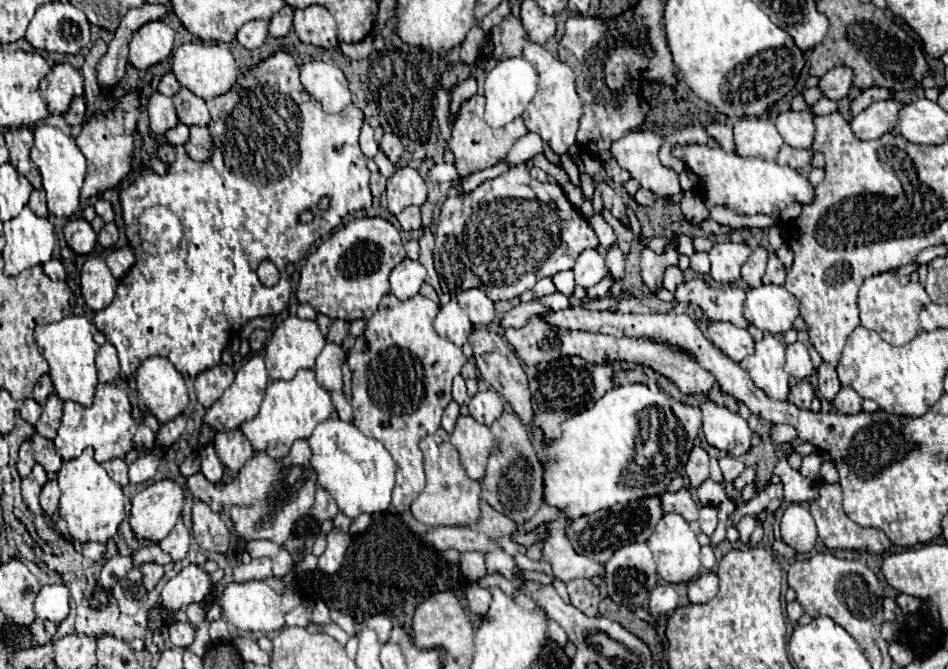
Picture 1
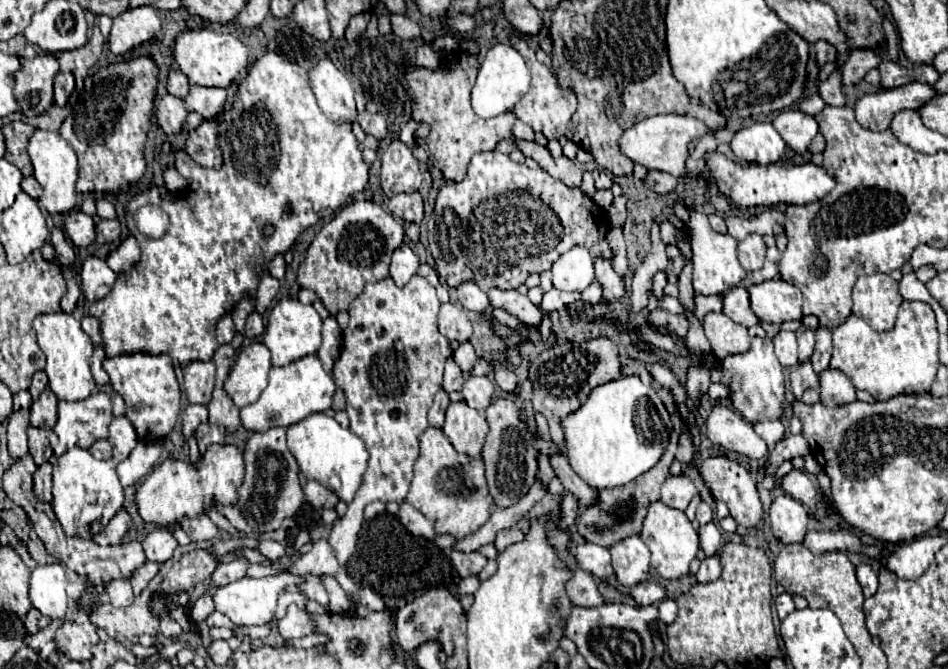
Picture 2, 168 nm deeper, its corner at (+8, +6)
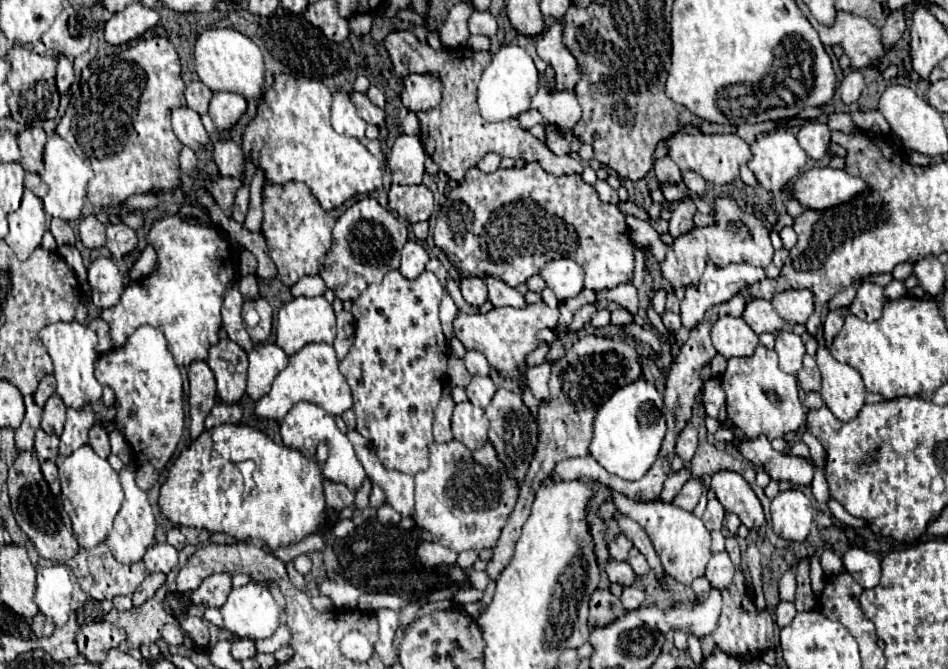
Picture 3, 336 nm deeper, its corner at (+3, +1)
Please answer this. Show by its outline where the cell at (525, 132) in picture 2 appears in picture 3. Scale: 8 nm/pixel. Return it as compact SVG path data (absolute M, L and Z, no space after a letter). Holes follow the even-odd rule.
M527 110L527 112L523 112L519 118L519 124L521 124L521 128L525 128L525 130L529 130L529 128L533 128L535 124L543 124L543 116L537 112L537 110Z

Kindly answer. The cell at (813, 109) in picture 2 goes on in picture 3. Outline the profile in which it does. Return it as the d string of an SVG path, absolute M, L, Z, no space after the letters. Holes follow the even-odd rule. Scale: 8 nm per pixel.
M831 112L831 114L827 114L827 126L831 130L841 130L841 132L851 132L853 128L857 128L851 122L849 114L843 114L843 112Z

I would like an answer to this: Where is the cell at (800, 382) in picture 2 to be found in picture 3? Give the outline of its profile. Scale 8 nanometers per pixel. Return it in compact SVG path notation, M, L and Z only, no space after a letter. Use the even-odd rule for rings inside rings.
M805 356L803 368L797 372L797 380L805 392L817 392L821 388L821 372L813 356Z

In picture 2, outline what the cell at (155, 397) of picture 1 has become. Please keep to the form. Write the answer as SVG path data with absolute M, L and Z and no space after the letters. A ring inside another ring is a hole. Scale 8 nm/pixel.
M126 353L118 357L106 357L102 361L104 371L110 375L110 383L126 403L126 417L134 425L140 441L166 439L178 421L182 393L168 355Z

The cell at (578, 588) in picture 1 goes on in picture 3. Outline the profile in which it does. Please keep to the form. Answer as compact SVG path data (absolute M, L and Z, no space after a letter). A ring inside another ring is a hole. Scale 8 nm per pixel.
M597 588L589 600L589 624L591 626L603 626L611 620L619 618L625 612L621 600L613 596L609 590Z

